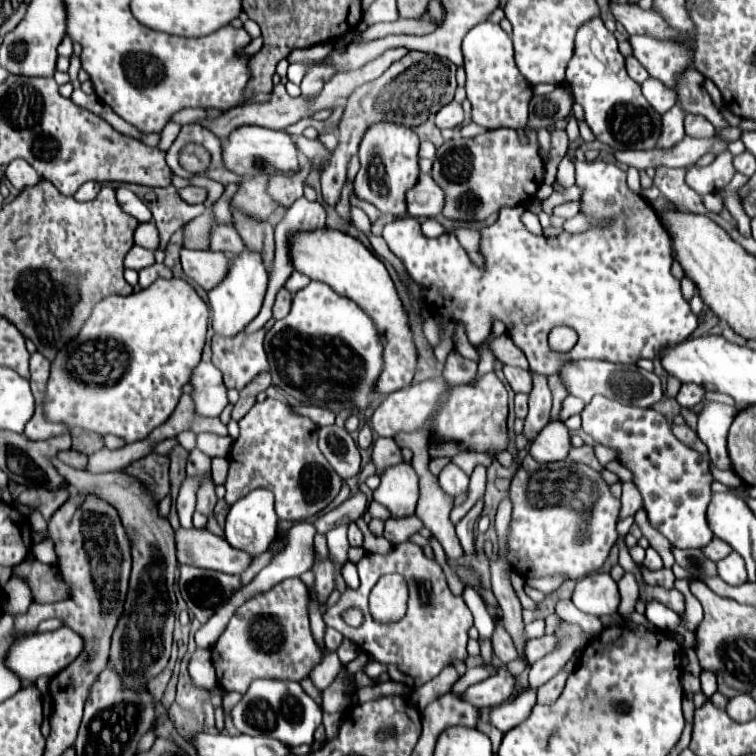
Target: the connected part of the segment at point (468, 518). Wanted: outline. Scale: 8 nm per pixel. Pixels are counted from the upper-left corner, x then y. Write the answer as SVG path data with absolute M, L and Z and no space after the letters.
M482 500L456 524L456 534L460 538L460 544L464 548L466 556L474 554L474 524L482 512Z

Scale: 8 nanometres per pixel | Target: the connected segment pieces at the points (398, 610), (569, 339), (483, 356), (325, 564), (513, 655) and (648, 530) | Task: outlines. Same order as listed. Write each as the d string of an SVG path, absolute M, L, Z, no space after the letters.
M386 574L370 594L370 612L380 622L394 622L407 611L408 586L400 574Z
M556 326L548 334L548 344L550 344L550 350L554 352L568 352L576 344L576 338L578 336L574 330L566 326Z
M490 334L480 346L478 346L478 354L480 354L480 364L478 364L478 374L486 374L486 372L492 372L494 370L494 352L490 348L490 342L496 338L496 334Z
M316 556L316 562L314 562L314 574L316 574L316 592L318 592L318 600L320 604L324 604L328 600L328 596L332 594L334 590L334 574L336 574L336 568L334 564L330 562L330 558L326 560L320 560Z
M496 624L496 630L492 634L492 648L494 648L494 654L502 660L502 664L508 664L508 662L520 658L510 634L504 628L500 628L498 624Z
M636 514L634 520L636 520L638 528L642 530L642 536L648 538L650 546L662 556L664 566L666 566L666 568L672 568L672 564L674 564L674 556L672 556L672 552L670 552L670 542L668 542L658 530L654 530L654 528L646 522L646 514Z

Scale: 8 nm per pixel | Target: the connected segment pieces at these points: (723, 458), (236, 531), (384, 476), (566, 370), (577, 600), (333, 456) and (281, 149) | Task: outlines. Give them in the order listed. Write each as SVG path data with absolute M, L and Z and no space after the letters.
M702 402L702 410L698 412L698 436L708 446L708 456L714 466L718 468L730 468L730 458L726 450L726 434L730 428L730 422L738 410L734 406L722 404L722 402Z
M254 490L254 494L248 494L230 508L226 516L226 540L238 550L258 556L276 540L276 524L274 494L268 490Z
M394 464L380 474L380 486L374 490L374 500L384 504L394 518L414 514L418 502L418 476L410 464Z
M582 360L572 362L562 368L562 380L566 382L566 388L572 396L582 398L584 402L590 402L596 394L602 394L606 398L614 398L622 404L630 406L654 406L664 398L664 386L660 378L654 372L642 370L636 364L612 364L612 362L600 362L600 360Z
M606 572L590 574L578 580L574 594L572 594L572 602L578 610L592 614L592 616L614 614L620 604L618 584Z
M332 424L318 430L320 434L320 450L330 462L330 466L338 472L342 480L354 478L360 472L360 452L358 444L352 440L346 428Z
M240 126L238 130L234 130L234 134L230 134L230 138L222 148L224 148L222 152L224 166L238 176L258 176L258 174L292 176L300 170L296 142L290 134L282 130L268 130L260 126Z

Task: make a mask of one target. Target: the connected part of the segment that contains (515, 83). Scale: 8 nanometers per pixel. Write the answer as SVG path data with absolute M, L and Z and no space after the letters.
M476 24L462 40L462 54L468 76L466 92L472 102L472 122L482 128L526 128L532 86L516 68L512 40L500 24Z

